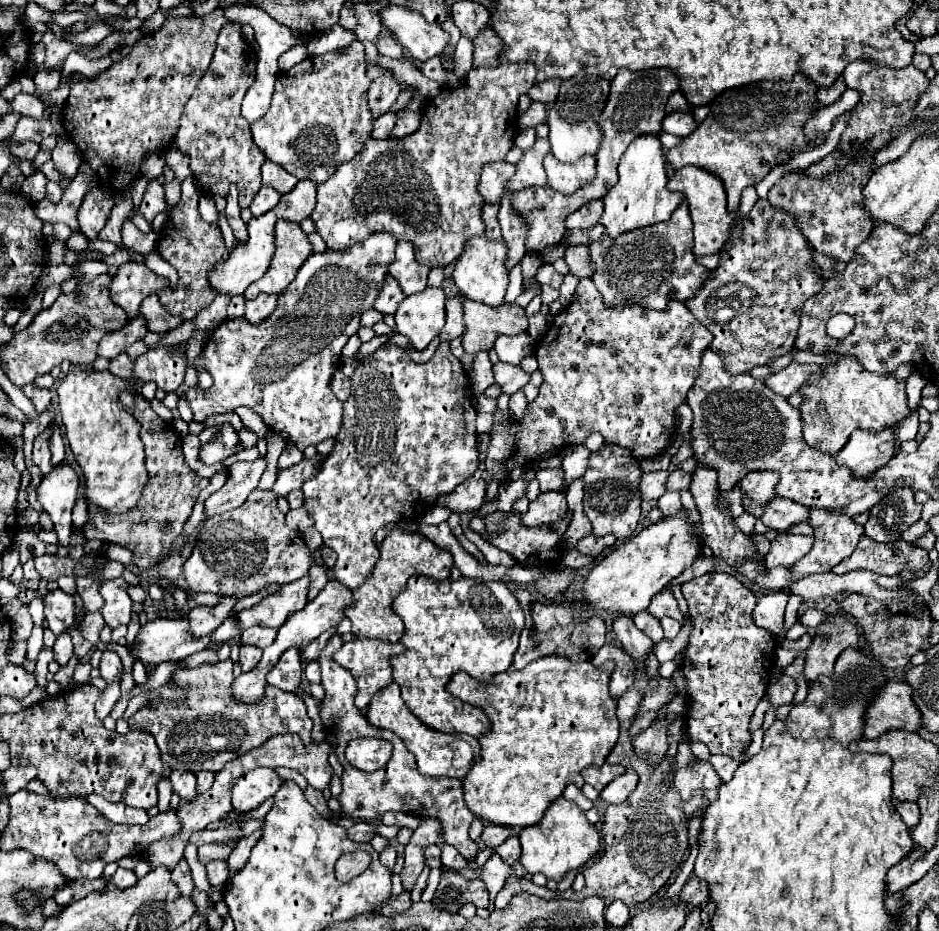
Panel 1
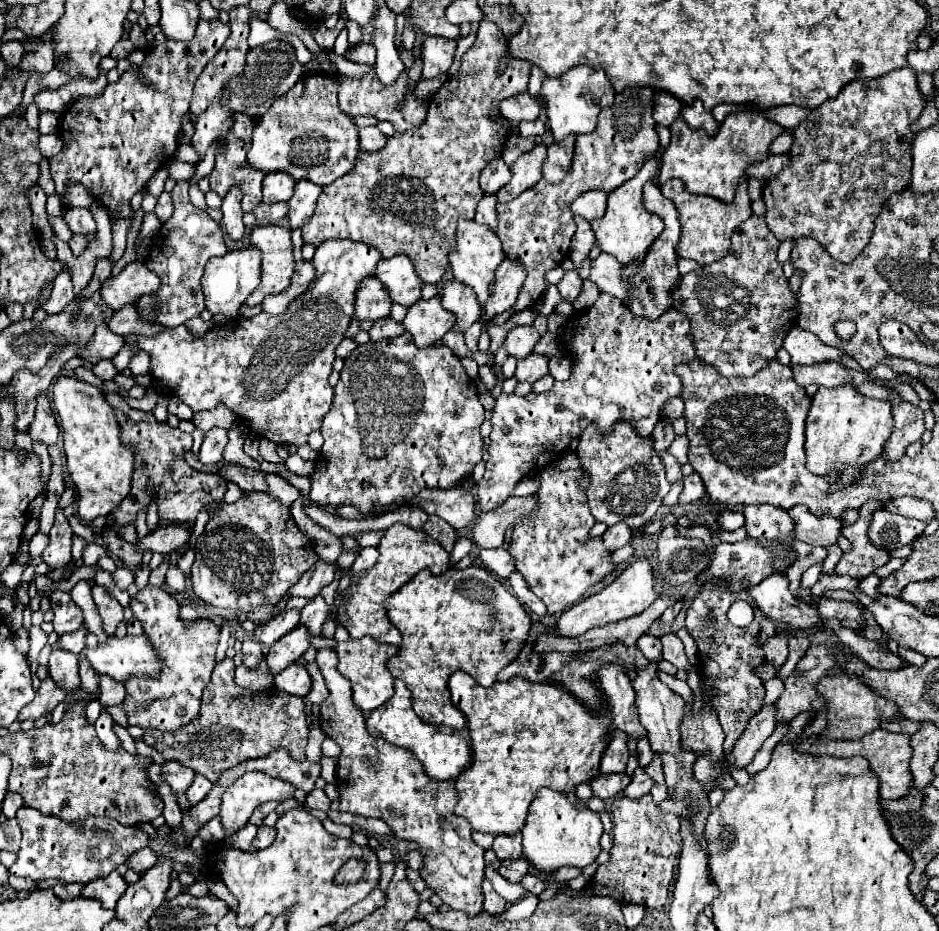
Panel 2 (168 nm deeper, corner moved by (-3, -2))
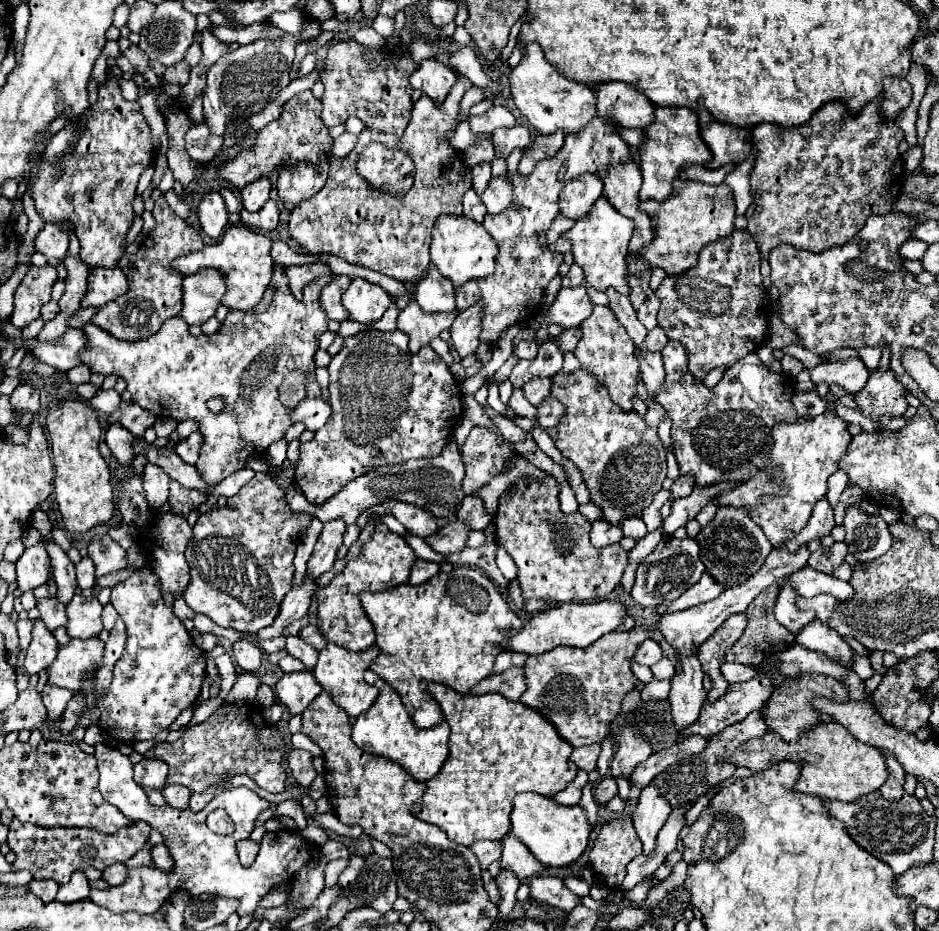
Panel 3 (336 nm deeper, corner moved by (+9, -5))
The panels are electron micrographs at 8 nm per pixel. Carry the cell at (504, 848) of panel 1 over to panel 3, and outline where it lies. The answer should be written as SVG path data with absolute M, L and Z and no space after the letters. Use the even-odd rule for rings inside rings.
M501 870L501 874L495 876L493 880L495 880L495 884L499 888L499 894L501 894L499 912L501 914L511 914L513 912L513 906L517 904L515 892L517 892L517 888L519 888L521 882L517 880L517 876L513 876L513 872L505 872L505 870Z

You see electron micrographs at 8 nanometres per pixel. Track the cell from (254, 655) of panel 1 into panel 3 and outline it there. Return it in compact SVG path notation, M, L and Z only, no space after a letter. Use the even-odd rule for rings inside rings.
M237 640L233 644L233 656L243 672L255 672L261 664L261 650L247 640Z

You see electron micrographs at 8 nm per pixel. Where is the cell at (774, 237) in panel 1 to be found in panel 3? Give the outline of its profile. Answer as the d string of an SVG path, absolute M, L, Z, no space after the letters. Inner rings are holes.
M733 230L729 236L705 246L695 268L689 268L689 272L683 272L681 276L667 276L659 284L657 296L661 298L661 308L657 320L669 340L677 340L687 348L689 370L695 378L703 380L713 368L719 366L731 368L741 356L757 352L767 342L771 300L763 286L759 262L759 248L753 236L749 236L747 230Z

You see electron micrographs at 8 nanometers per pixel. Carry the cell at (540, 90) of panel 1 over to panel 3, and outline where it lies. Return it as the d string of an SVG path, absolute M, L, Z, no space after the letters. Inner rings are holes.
M491 106L485 114L469 120L473 132L493 132L497 128L513 128L515 116L505 106Z

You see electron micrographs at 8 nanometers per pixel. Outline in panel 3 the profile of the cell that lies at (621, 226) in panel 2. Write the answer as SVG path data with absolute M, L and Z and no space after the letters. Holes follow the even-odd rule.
M601 196L591 210L591 214L585 220L577 220L575 226L565 232L563 236L571 240L573 256L579 266L585 270L585 280L593 284L597 290L607 290L613 286L617 292L627 294L629 286L625 282L627 276L627 266L625 266L625 254L627 254L627 244L633 234L633 220L627 216L621 216L613 206L609 206L609 200Z

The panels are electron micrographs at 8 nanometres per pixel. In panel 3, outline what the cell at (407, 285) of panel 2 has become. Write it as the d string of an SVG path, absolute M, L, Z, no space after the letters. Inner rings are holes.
M353 278L343 294L343 306L349 310L351 320L373 322L379 320L391 306L391 296L377 284Z

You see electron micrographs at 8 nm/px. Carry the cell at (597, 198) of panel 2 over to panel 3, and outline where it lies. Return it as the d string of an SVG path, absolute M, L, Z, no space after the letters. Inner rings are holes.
M579 176L567 182L559 196L561 214L573 220L585 218L591 212L595 200L601 196L601 192L603 184L597 176Z

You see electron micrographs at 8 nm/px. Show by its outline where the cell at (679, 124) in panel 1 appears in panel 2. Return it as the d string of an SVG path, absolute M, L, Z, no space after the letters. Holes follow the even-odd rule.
M697 103L683 107L681 109L681 117L685 117L687 125L691 125L691 127L703 127L709 135L715 135L717 129L719 129L719 123L711 115L711 111L705 111L703 105L697 107Z

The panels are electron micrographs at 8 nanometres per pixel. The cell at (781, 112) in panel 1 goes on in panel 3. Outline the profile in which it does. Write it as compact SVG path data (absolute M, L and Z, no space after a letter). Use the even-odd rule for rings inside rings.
M657 108L655 110L655 122L647 126L647 142L639 148L639 158L641 158L641 174L643 174L643 186L639 190L639 198L647 200L665 200L673 194L673 182L681 178L681 170L685 166L705 166L711 158L709 148L699 136L699 124L697 124L697 114L689 108Z

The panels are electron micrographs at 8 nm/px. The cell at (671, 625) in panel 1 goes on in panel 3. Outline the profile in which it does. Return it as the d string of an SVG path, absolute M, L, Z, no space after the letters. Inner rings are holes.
M663 656L663 660L659 660L651 670L653 670L655 678L671 678L675 674L673 668L675 668L675 662L669 656Z

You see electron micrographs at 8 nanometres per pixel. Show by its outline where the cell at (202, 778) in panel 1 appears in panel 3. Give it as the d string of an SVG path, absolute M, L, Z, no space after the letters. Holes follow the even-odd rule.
M171 784L171 786L165 786L165 788L163 788L163 796L165 796L167 804L173 806L173 808L187 808L187 806L189 806L191 792L189 792L189 788L185 788L185 786Z

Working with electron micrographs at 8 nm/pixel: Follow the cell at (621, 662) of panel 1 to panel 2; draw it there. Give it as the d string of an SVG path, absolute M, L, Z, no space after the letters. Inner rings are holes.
M607 665L601 669L601 687L609 697L611 707L611 731L619 729L633 739L645 739L647 733L637 717L637 703L635 703L635 689L631 687L629 677L617 665Z

